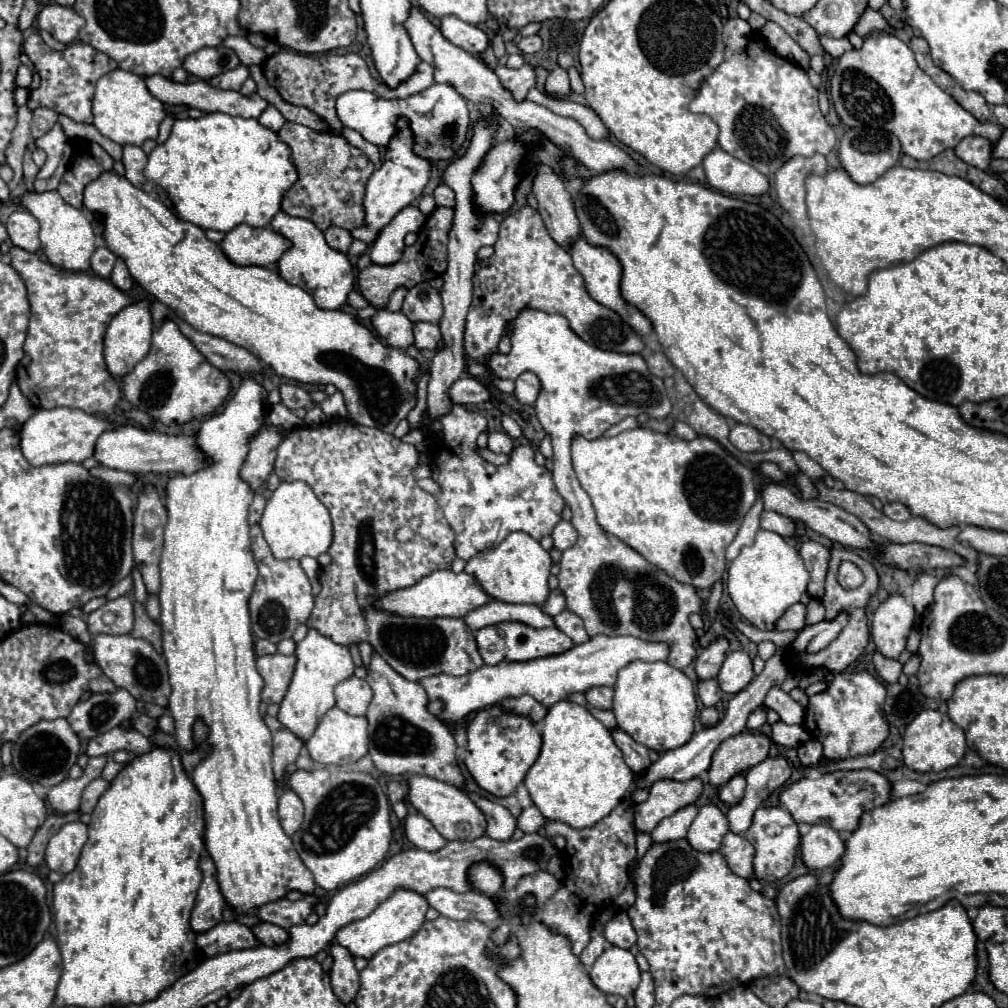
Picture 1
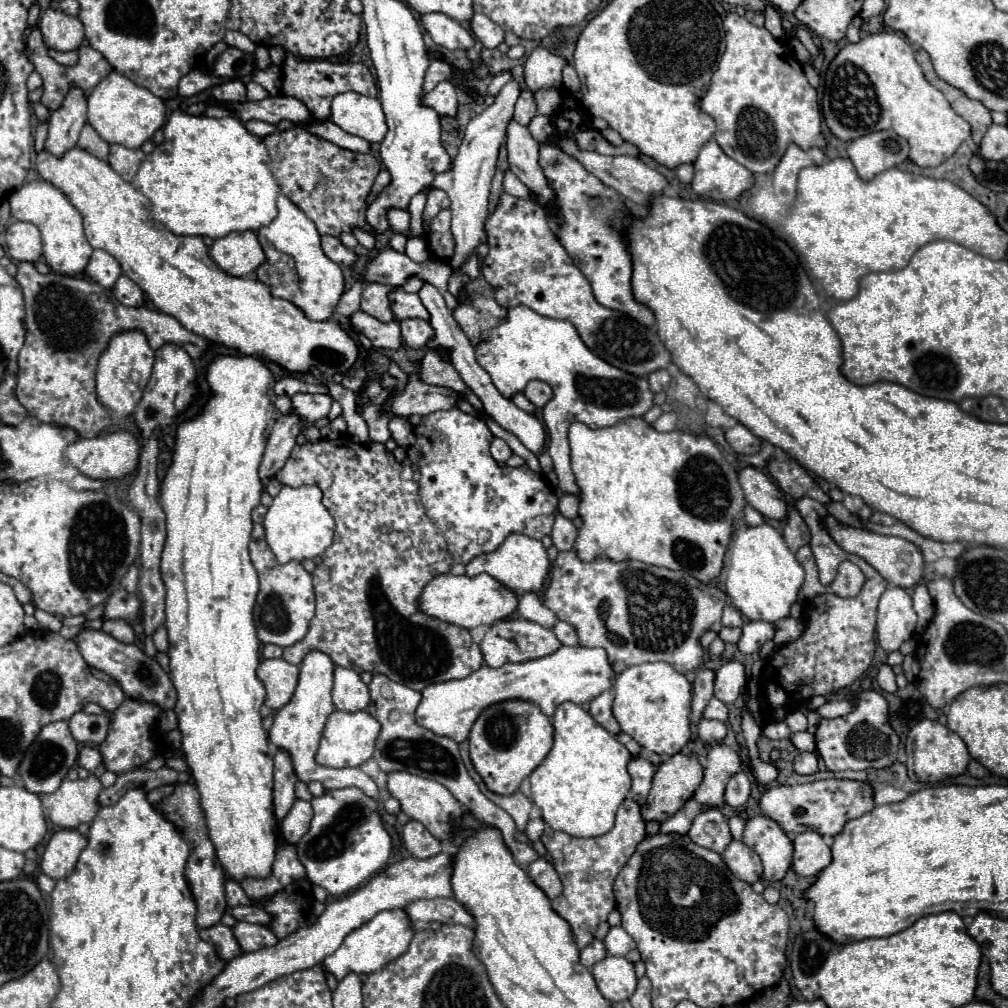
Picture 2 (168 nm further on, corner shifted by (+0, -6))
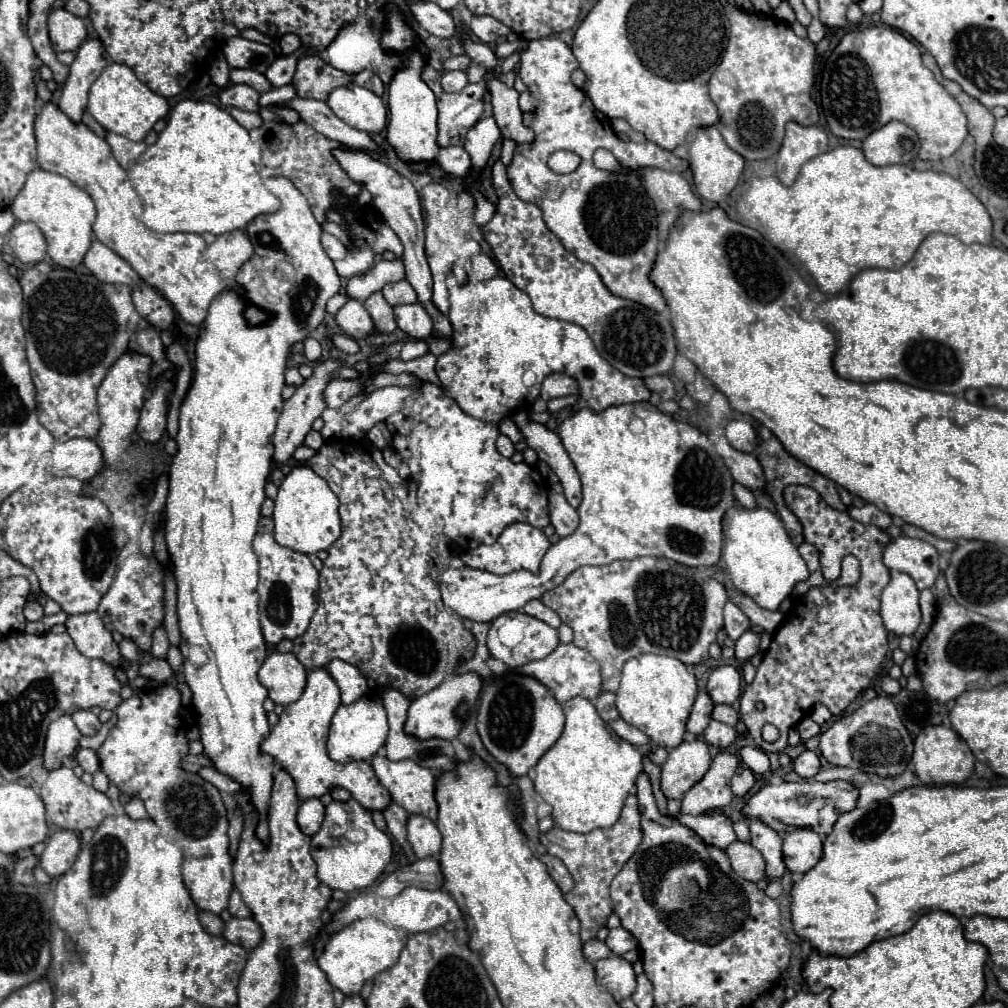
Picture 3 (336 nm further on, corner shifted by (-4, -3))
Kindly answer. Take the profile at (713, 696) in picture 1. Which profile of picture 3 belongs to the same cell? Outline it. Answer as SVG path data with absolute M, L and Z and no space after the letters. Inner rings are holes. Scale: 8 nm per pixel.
M716 705L714 711L712 711L712 719L734 727L734 725L738 723L738 713L736 713L736 709L730 707L730 705Z

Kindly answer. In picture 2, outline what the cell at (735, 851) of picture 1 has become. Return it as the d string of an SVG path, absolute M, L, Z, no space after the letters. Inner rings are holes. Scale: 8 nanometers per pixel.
M732 840L728 844L728 848L722 854L726 866L732 870L732 874L738 880L744 880L748 884L760 880L762 874L762 864L760 858L756 856L756 852L752 852L752 848L748 848L744 842Z

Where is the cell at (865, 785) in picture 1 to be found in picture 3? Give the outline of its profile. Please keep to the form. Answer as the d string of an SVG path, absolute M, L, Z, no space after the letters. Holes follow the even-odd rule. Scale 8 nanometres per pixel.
M798 781L769 783L764 785L758 793L754 793L748 803L742 807L742 815L748 819L760 819L768 827L778 833L788 833L798 827L806 827L816 831L820 837L826 837L836 823L836 819L852 811L856 807L858 789L846 781L830 781L830 783L816 783L816 781Z

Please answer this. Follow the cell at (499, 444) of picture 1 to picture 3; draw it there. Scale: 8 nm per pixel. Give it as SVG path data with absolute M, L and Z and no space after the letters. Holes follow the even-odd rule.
M500 435L500 437L498 437L496 447L498 447L498 451L500 451L504 457L512 457L515 453L515 445L506 435Z

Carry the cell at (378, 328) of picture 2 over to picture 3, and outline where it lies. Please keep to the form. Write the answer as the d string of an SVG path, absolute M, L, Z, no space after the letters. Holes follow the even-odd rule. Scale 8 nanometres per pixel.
M350 299L338 313L336 313L336 323L338 327L354 339L364 339L366 335L376 333L372 317L368 315L368 311L364 309L364 305L360 301Z

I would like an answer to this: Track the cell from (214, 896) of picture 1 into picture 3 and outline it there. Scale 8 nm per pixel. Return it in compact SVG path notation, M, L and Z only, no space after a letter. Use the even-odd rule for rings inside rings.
M160 685L144 691L136 691L130 699L122 701L116 709L118 723L110 729L106 741L98 749L100 771L104 771L122 795L130 795L132 799L142 799L150 819L158 825L160 835L168 841L180 845L184 861L182 861L182 879L186 889L190 891L194 903L212 913L222 913L228 905L232 893L232 857L228 853L228 811L224 807L220 791L204 781L196 773L188 773L180 767L180 759L188 755L188 739L186 726L180 719L180 691L174 685Z

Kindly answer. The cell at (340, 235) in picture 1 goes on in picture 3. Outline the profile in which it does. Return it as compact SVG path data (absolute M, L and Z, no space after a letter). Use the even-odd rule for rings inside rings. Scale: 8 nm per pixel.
M322 233L322 247L324 247L324 251L328 253L328 257L330 257L332 261L342 259L344 253L346 253L344 243L342 243L340 239L336 239L334 235L328 235L328 233Z

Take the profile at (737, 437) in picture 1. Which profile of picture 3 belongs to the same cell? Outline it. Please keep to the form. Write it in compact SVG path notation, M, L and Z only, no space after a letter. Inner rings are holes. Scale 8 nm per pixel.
M730 421L726 425L726 439L728 443L744 453L752 453L756 449L756 431L748 421Z

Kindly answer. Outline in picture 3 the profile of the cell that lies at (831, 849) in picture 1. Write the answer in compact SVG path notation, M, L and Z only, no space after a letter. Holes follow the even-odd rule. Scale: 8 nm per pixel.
M794 829L784 835L782 853L790 873L806 873L822 857L822 839L812 829Z

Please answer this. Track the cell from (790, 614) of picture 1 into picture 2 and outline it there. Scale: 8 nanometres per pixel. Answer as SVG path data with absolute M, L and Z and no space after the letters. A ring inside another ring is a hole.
M748 622L746 626L742 626L742 638L738 642L738 648L744 654L754 654L760 650L760 646L768 640L774 638L776 634L776 626L772 622Z

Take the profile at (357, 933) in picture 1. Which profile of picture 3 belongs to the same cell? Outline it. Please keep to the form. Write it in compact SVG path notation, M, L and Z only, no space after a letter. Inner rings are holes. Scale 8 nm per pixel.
M354 921L328 937L318 957L318 967L326 973L326 979L334 989L342 991L346 997L358 995L366 981L390 969L398 961L406 939L408 933L404 933L404 929L394 929L380 921Z

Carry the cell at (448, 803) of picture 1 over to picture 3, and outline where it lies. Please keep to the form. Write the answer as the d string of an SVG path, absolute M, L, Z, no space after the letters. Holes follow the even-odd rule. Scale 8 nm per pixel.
M382 755L372 759L372 769L380 785L390 791L394 803L404 807L408 813L424 815L436 821L436 777L430 769L416 765L416 761L390 761Z

